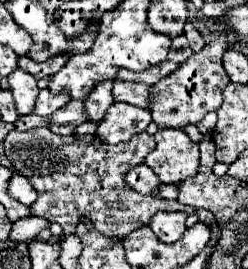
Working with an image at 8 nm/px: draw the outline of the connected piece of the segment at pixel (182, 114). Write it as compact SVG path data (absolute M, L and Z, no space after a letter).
M222 31L200 53L188 57L182 65L178 65L174 73L170 73L166 79L150 87L148 109L152 113L152 121L158 127L182 129L188 123L198 123L206 113L218 111L218 107L222 105L222 91L230 83L230 77L222 65L222 55L226 49L228 49L228 31Z

